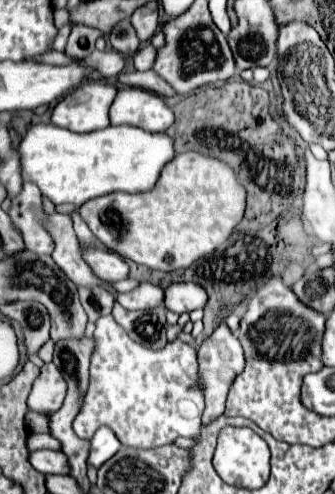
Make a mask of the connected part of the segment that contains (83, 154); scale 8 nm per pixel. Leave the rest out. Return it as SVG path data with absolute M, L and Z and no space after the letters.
M33 125L27 135L21 139L19 147L21 157L21 169L23 169L23 181L33 181L41 189L43 195L47 195L55 205L59 203L73 203L81 207L85 201L113 193L113 191L127 191L127 193L139 193L149 191L155 187L161 169L169 159L175 155L175 143L167 133L149 133L141 131L133 125L111 125L107 129L91 131L91 133L73 133L69 129L61 129L57 125Z

